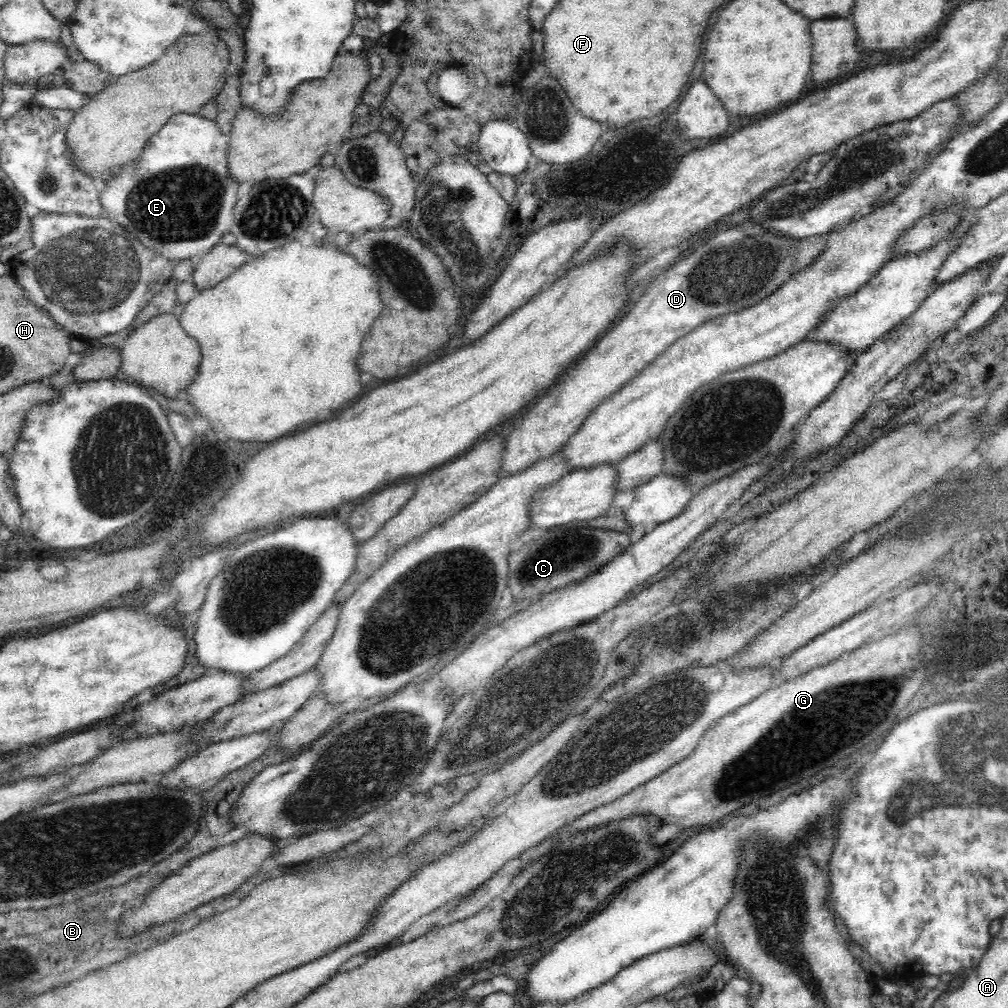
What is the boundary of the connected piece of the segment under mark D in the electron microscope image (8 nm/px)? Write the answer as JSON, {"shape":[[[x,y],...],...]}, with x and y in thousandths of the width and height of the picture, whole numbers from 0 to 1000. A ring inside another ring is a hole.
{"shape":[[[748,222],[724,226],[649,275],[625,310],[562,367],[544,387],[542,395],[534,397],[508,425],[498,448],[495,472],[518,468],[534,456],[551,450],[597,397],[629,377],[671,337],[700,318],[747,305],[782,280],[786,276],[787,248],[799,237],[775,230],[766,232],[774,232],[774,238],[760,234],[760,230],[752,230]]]}

